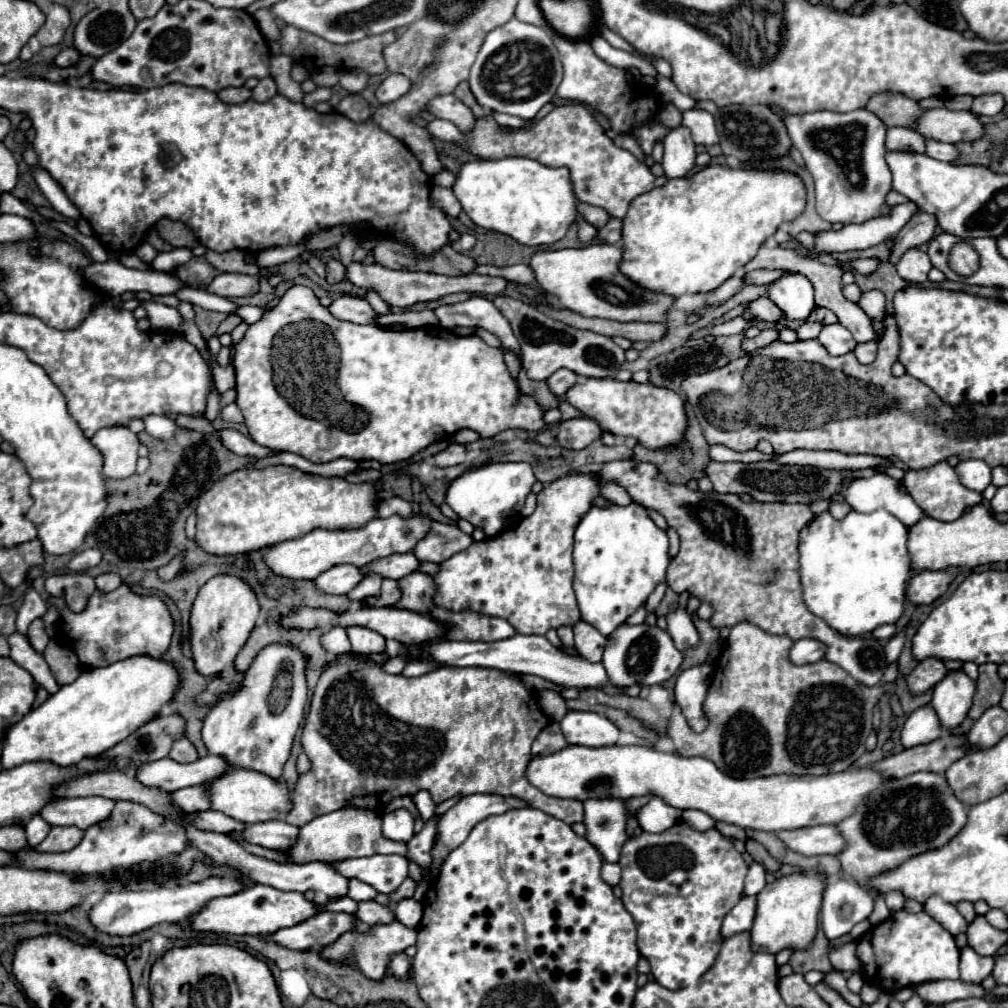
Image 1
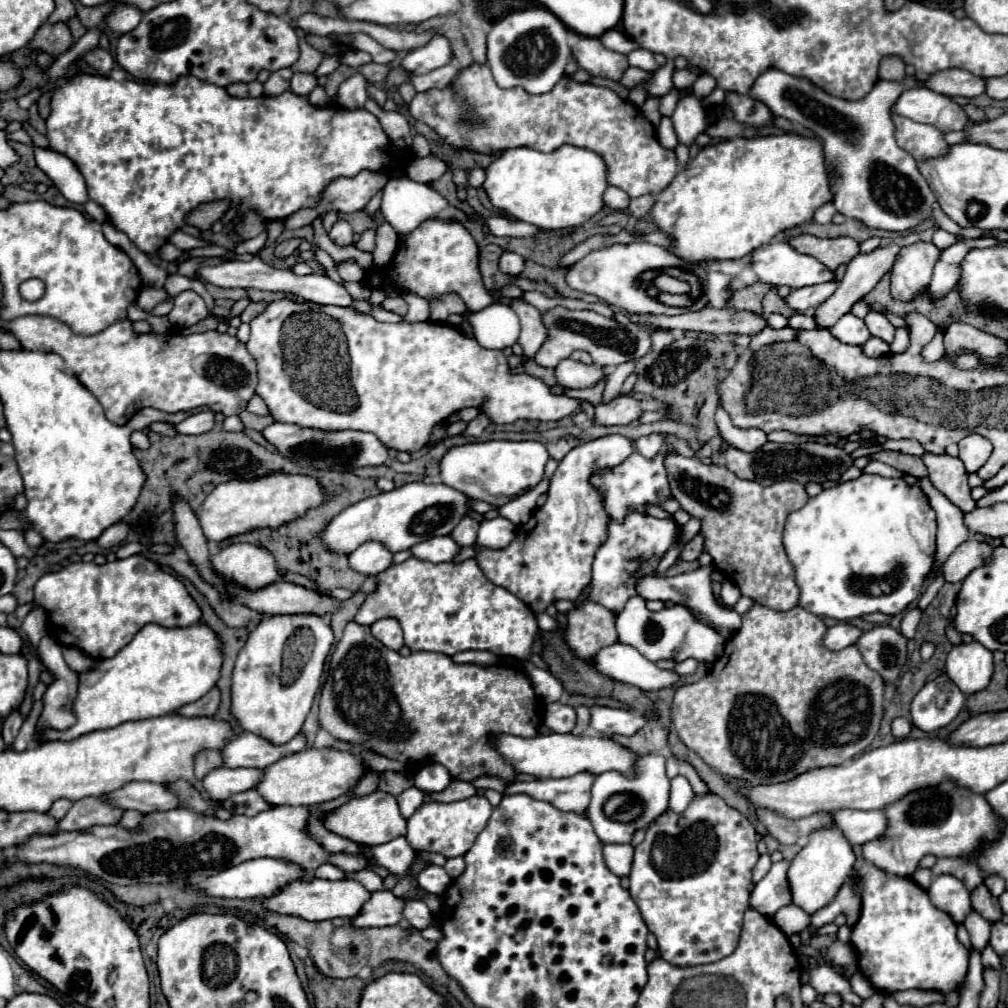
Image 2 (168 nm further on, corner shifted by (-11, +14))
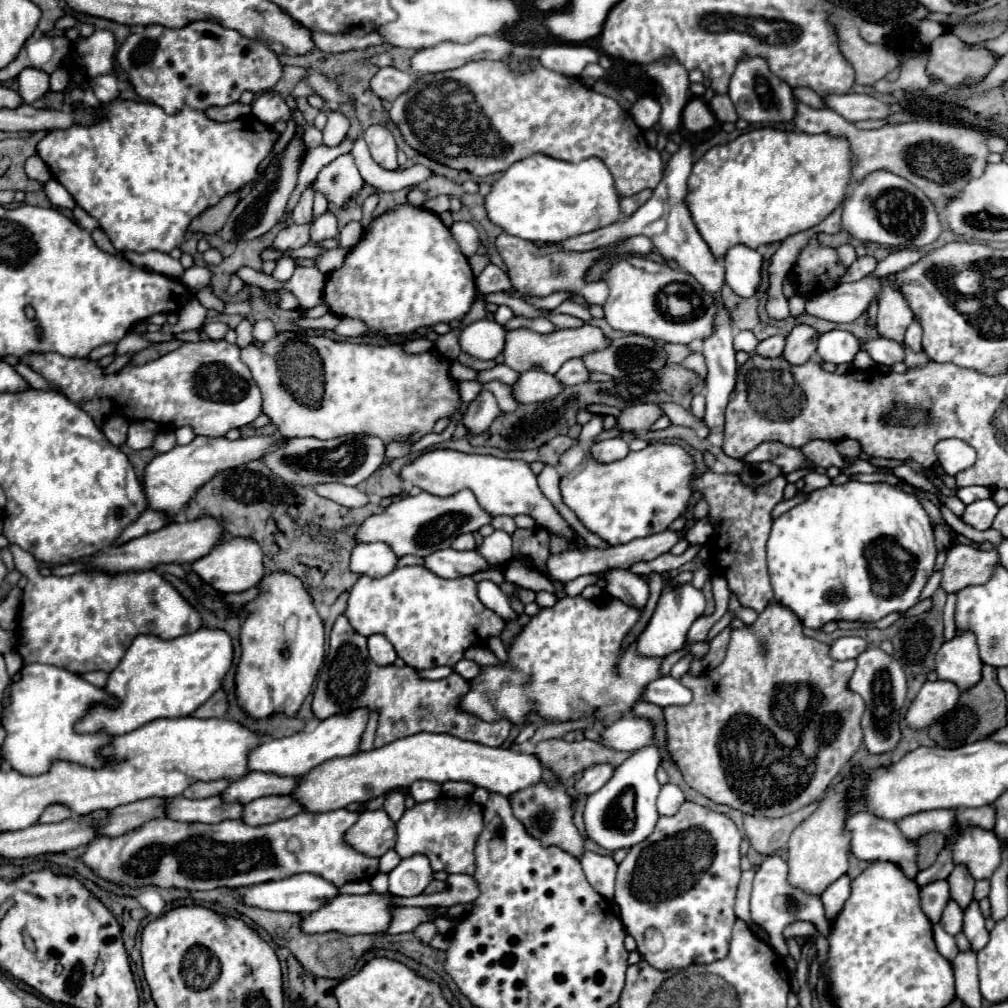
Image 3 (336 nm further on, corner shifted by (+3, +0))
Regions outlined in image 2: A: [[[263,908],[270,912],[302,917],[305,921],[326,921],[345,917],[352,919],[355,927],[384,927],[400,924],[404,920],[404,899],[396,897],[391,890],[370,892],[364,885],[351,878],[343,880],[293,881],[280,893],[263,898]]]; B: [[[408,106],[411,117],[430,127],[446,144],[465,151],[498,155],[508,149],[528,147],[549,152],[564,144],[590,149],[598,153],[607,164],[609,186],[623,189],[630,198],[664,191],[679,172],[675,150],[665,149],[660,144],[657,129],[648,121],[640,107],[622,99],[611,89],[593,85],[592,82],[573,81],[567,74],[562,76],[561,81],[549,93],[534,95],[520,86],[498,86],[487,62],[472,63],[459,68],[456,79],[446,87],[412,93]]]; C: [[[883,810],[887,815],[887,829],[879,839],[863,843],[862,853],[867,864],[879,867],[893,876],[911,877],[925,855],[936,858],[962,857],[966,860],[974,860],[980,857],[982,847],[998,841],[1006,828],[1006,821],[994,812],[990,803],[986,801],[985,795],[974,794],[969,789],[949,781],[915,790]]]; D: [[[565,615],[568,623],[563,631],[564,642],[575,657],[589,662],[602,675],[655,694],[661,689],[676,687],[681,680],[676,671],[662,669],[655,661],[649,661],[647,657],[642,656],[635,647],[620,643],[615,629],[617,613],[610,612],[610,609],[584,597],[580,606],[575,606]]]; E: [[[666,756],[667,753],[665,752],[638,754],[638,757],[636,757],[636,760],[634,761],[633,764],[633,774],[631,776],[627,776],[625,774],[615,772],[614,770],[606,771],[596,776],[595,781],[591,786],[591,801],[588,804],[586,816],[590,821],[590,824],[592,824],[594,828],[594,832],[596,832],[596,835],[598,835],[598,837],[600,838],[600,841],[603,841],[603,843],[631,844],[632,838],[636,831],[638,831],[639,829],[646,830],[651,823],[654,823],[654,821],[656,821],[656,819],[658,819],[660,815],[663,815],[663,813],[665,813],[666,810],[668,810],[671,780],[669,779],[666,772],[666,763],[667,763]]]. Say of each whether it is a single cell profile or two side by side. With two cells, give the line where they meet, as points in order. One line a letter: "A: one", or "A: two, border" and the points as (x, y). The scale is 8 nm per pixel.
A: two, border (371, 892), (370, 898), (361, 907), (358, 914), (351, 918)
B: one
C: one
D: two, border (619, 642), (604, 646), (590, 663)
E: one

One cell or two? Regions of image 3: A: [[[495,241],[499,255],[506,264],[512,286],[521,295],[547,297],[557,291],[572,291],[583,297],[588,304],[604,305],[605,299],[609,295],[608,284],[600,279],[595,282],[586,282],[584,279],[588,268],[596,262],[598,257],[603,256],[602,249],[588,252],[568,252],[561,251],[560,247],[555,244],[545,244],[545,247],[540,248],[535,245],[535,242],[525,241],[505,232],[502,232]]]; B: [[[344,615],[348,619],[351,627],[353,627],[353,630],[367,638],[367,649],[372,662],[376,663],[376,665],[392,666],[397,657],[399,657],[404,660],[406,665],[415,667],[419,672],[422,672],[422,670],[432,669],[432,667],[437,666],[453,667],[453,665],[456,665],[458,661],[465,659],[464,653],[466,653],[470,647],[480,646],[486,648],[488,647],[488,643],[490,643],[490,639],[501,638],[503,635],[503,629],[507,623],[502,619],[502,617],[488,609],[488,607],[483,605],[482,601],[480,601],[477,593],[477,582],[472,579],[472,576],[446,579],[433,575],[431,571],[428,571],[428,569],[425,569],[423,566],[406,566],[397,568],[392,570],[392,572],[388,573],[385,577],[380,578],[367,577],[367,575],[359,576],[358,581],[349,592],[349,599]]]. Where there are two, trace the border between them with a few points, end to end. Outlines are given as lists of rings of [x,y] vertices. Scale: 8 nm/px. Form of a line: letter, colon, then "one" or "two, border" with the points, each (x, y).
A: one
B: two, border (366, 637), (369, 634), (380, 633), (393, 646), (397, 656)

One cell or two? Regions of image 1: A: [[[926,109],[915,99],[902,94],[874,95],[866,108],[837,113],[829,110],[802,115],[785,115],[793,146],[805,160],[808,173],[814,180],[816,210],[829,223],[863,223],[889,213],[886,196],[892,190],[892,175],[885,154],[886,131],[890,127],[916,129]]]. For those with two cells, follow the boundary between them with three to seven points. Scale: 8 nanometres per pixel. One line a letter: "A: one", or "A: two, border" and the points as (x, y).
A: two, border (866, 107), (877, 117), (887, 128)

